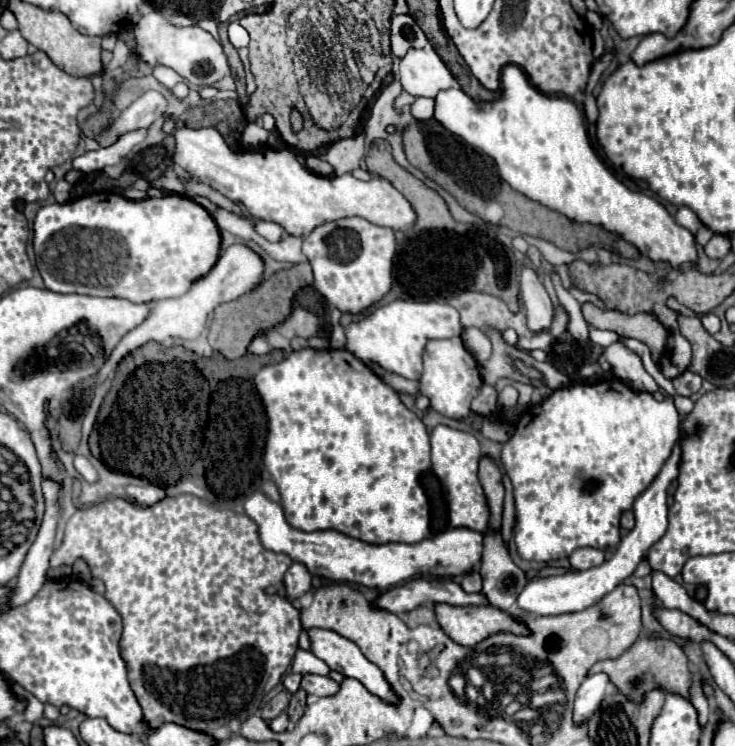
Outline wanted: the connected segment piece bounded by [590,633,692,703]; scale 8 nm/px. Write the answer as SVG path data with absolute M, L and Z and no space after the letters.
M654 633L650 637L638 637L636 643L616 659L598 661L590 669L590 673L596 673L596 671L606 673L612 679L612 683L620 691L624 691L624 695L628 695L628 699L632 699L636 703L642 699L642 693L648 691L648 687L658 687L658 685L662 685L666 691L688 697L688 687L692 683L690 663L686 659L682 647L672 639L662 639L658 633Z

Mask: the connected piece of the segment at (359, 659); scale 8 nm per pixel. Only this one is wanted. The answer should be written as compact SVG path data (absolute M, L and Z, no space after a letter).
M308 629L308 639L310 639L310 651L322 661L326 661L330 669L340 671L346 677L360 679L360 683L370 693L390 703L396 703L394 691L392 687L388 687L388 681L384 679L382 671L362 655L356 643L328 629Z

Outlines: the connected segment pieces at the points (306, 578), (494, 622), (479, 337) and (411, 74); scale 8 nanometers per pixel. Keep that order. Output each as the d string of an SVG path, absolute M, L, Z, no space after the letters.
M292 563L284 575L284 585L286 585L286 595L288 599L296 599L310 591L310 573L306 565L302 563Z
M436 603L434 613L444 633L464 647L474 647L476 643L500 631L512 631L516 635L528 633L528 629L522 623L514 621L506 611L486 605L452 607L446 603Z
M466 327L462 331L462 341L466 345L466 349L474 355L476 361L486 361L488 355L492 353L492 343L490 339L476 327Z
M428 45L424 49L412 49L400 59L400 83L406 93L412 97L436 97L438 91L450 89L452 87L452 73L450 69L442 63L438 53Z

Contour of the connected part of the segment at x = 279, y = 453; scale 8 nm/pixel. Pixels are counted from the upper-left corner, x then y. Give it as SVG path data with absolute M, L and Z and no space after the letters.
M298 349L292 351L286 359L274 365L266 365L258 371L256 389L264 401L264 409L268 415L268 437L266 437L266 449L264 449L264 467L270 471L272 481L280 491L280 505L284 509L286 521L302 531L324 531L324 529L336 529L348 537L356 537L366 543L418 543L422 539L432 537L430 531L430 507L428 497L422 489L420 475L430 469L430 443L428 443L428 431L422 419L410 411L402 399L400 393L394 391L390 385L386 385L370 367L366 367L360 359L356 359L346 349Z

